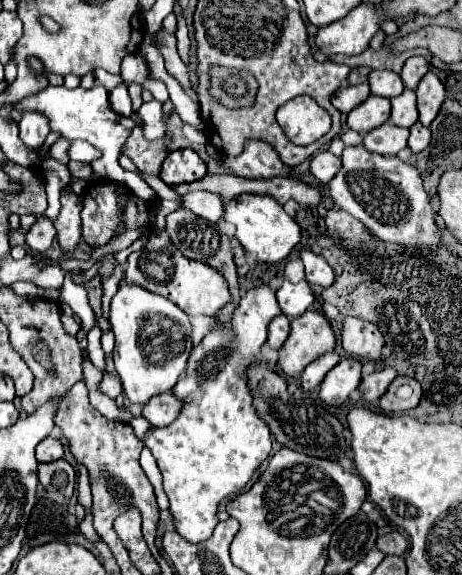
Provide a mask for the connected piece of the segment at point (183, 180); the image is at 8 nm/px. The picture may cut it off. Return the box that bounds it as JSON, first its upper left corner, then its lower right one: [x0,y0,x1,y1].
[160,148,206,186]

